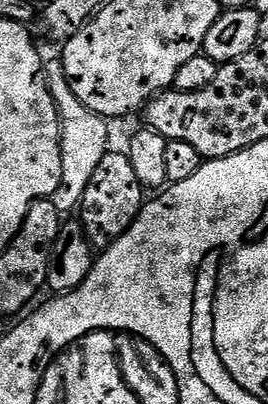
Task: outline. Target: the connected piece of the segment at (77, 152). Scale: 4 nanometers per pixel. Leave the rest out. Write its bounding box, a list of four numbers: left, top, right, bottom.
[44,61,111,216]

